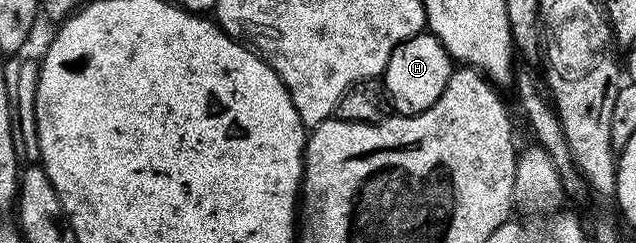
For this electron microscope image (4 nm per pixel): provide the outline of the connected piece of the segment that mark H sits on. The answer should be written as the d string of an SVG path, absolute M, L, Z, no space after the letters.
M428 31L419 32L411 39L399 43L395 51L391 51L391 59L387 59L383 74L383 84L394 110L403 117L427 111L427 107L431 107L439 99L439 95L443 95L447 79L454 68L453 58Z

